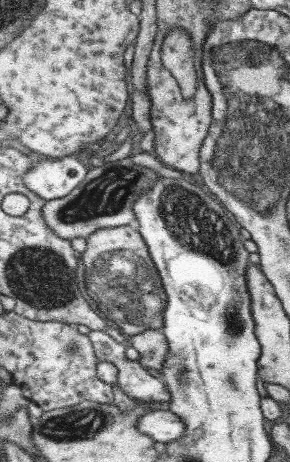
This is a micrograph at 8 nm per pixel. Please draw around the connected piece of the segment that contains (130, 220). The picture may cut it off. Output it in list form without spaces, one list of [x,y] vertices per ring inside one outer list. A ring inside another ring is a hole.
[[[129,158],[104,163],[98,169],[92,167],[83,183],[70,195],[47,201],[43,209],[47,225],[59,237],[66,239],[86,239],[98,229],[137,225],[138,217],[133,211],[133,205],[161,178],[153,169],[135,165]]]

